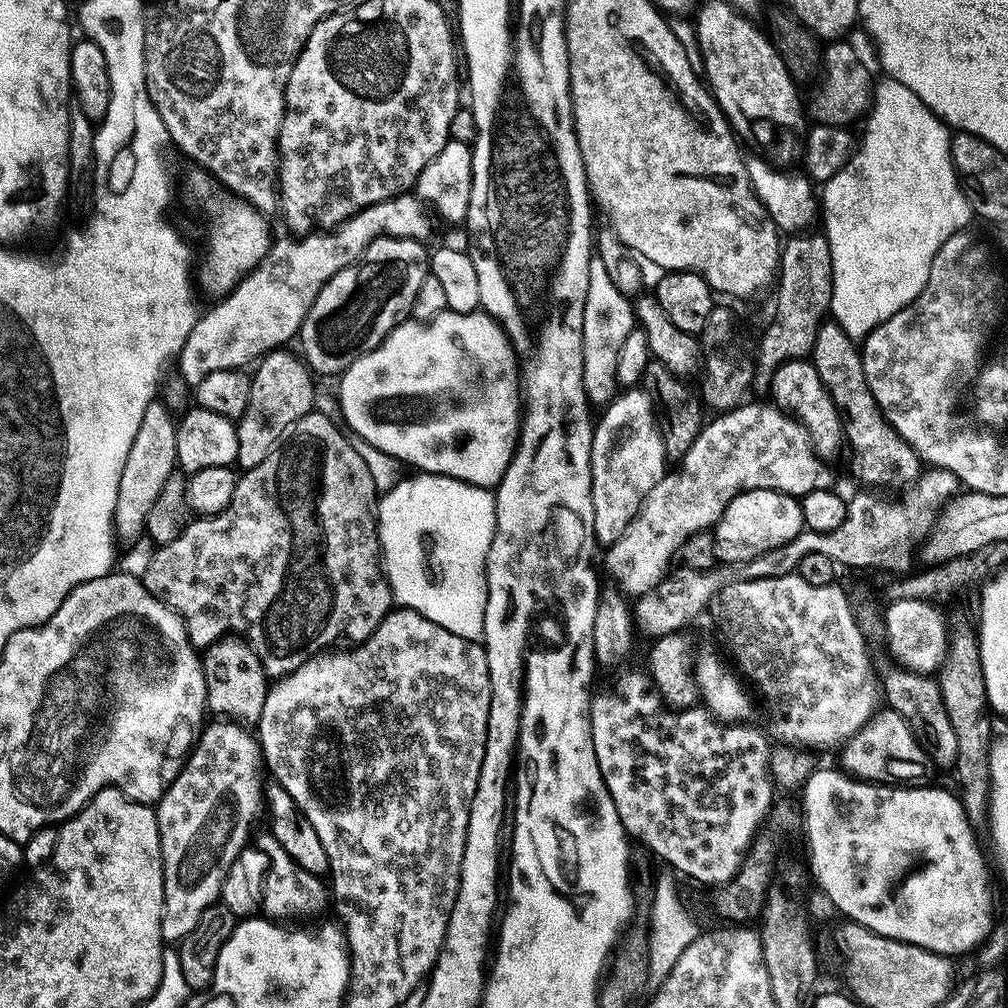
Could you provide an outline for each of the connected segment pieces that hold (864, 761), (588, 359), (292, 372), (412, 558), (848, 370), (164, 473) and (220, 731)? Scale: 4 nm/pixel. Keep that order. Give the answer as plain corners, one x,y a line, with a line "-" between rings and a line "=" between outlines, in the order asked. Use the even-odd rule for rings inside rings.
876,710
852,737
843,742
839,767
847,775
874,784
924,786
929,783
930,761
904,719
891,710
=
593,255
590,262
590,287
586,290
586,310
582,318
582,382
592,406
607,406
618,395
618,356
626,343
630,330
637,327
633,301
624,295
606,272
600,256
=
277,350
260,357
255,365
256,372
251,373
250,402
246,402
246,410
236,424
236,464
241,469
247,470
258,466
258,462
262,462
266,454
270,454
270,450
282,438
282,434
286,434
286,430
290,430
290,426
294,426
294,422
298,422
306,413
313,411
314,373
295,351
288,351
=
420,472
400,480
388,493
381,495
378,500
378,531
380,534
380,551
382,567
387,575
388,584
392,587
392,599
397,605
413,608
422,618
430,618
430,622
438,622
442,630
450,630
450,634
458,634
458,638
483,641
486,626
486,598
488,597
488,555
490,542
496,529
496,498
489,489
479,488
449,476
439,476
433,472
=
825,322
818,330
818,338
814,340
810,363
814,370
818,370
818,378
822,378
834,406
840,411
847,447
853,448
852,464
856,467
857,478
864,483
861,485
906,484
916,479
919,481
921,458
883,416
870,386
867,385
861,349
857,341
850,339
842,326
=
154,402
146,406
146,414
142,414
142,423
138,426
138,434
134,434
134,443
130,445
130,454
126,454
126,466
122,466
122,479
118,482
118,502
114,502
114,518
112,519
112,530
115,539
121,545
136,544
145,535
147,519
150,510
154,507
154,502
158,499
158,494
162,491
162,486
166,483
166,478
177,471
178,465
178,438
176,437
177,421
172,420
173,413
167,404
=
209,723
201,731
184,767
155,805
164,863
162,938
166,942
185,940
190,930
198,926
198,918
202,918
204,911
221,899
223,882
231,864
244,848
249,847
252,827
259,822
260,816
262,820
266,812
266,763
260,741
253,733
251,736
247,732
249,729
243,723
222,723
226,724

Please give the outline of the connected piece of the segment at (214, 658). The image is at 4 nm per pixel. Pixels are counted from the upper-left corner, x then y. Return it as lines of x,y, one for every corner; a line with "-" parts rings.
229,634
215,640
203,651
204,676
207,678
208,708
247,725
259,723
268,693
268,675
260,656
239,635

